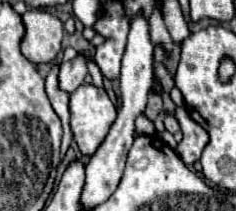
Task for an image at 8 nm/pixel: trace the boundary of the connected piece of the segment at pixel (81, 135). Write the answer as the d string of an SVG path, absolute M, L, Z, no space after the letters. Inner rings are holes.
M82 84L70 96L70 126L82 154L92 156L96 152L114 120L116 108L104 88Z

